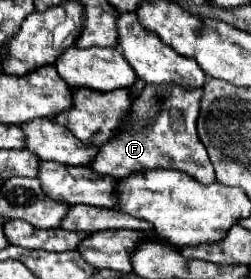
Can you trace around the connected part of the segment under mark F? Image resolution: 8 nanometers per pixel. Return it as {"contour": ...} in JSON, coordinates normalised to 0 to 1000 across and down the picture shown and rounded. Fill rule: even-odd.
{"contour":[[[598,301],[574,315],[574,337],[558,337],[558,351],[526,373],[486,452],[454,473],[454,487],[430,509],[382,523],[390,545],[359,581],[359,602],[375,616],[446,638],[502,638],[510,624],[534,616],[661,602],[741,616],[805,659],[853,652],[853,602],[829,573],[813,516],[789,502],[781,480],[781,423],[805,315],[741,323],[717,315],[709,301],[661,301],[653,330],[677,337],[637,351],[629,330],[622,337],[606,330]]]}

